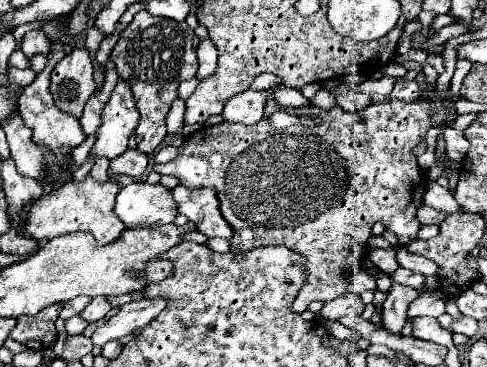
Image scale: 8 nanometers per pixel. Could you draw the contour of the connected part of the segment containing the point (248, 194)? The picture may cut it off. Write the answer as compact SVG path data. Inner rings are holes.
M269 89L269 97L267 97L267 107L265 107L265 117L255 123L255 125L237 125L237 123L219 123L219 125L205 125L201 127L197 133L189 135L183 145L179 147L179 153L173 161L165 163L165 165L153 165L153 171L161 173L161 175L173 175L181 181L181 185L185 187L213 187L217 191L217 197L221 201L221 213L225 217L225 221L231 225L233 229L233 237L229 239L231 241L231 251L233 253L243 253L243 251L249 251L249 249L255 249L255 247L267 247L267 245L283 245L287 249L293 249L297 251L301 257L305 257L305 273L307 273L307 285L301 287L295 303L293 303L293 311L295 313L303 313L309 303L313 301L331 301L335 297L339 297L341 293L347 293L347 281L349 277L361 269L363 265L363 253L367 253L367 247L365 247L365 241L371 237L371 227L373 223L381 221L389 231L393 231L399 239L401 245L409 245L411 241L417 239L417 231L421 227L421 223L417 221L417 209L423 205L423 195L427 191L427 177L425 173L421 171L419 163L417 163L417 157L413 155L413 149L425 139L425 133L429 131L429 127L435 123L435 109L441 107L441 95L437 91L431 93L431 101L429 97L425 99L419 99L419 101L413 101L413 103L403 103L403 101L397 101L397 99L391 99L389 103L373 103L369 109L365 109L363 113L347 113L343 111L341 107L333 107L333 109L319 109L319 107L313 107L313 105L303 105L303 107L281 107L273 101L273 89ZM277 111L287 111L287 113L293 113L293 115L317 115L321 117L321 125L317 127L303 127L303 125L295 125L295 127L287 127L287 129L275 129L269 125L269 117Z

